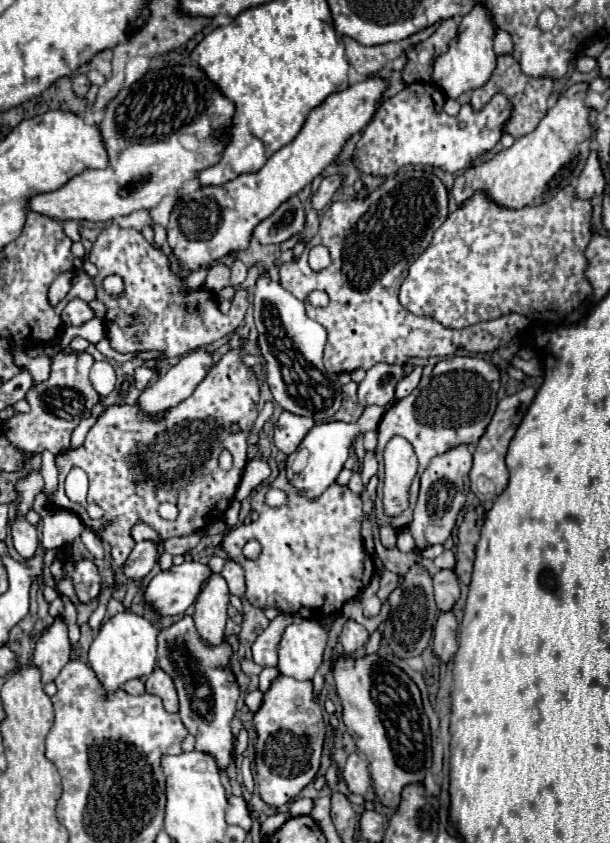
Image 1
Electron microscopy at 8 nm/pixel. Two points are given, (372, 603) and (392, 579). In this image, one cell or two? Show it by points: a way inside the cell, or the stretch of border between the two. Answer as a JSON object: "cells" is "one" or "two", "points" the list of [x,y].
{"cells":"two","points":[[381,575],[380,588],[377,592],[377,595],[383,601]]}

